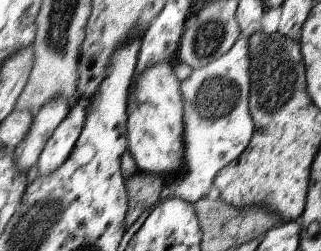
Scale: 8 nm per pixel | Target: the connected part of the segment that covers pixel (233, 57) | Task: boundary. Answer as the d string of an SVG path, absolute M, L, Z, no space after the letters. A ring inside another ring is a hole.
M240 36L232 48L206 66L195 68L186 80L181 82L183 100L183 158L184 168L181 181L164 200L181 198L194 204L207 196L213 180L220 169L236 160L246 150L254 132L254 121L249 109L251 87L249 38Z

